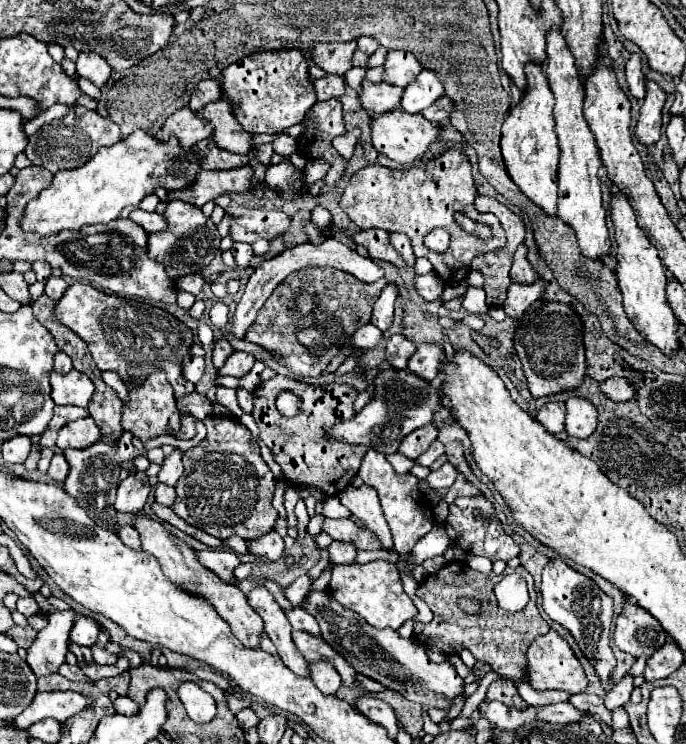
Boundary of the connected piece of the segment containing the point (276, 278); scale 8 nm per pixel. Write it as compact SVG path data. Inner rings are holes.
M328 238L328 240L324 240L324 242L318 244L318 246L314 246L314 244L300 244L300 246L292 248L292 250L284 250L282 254L278 254L278 256L272 258L272 260L266 260L260 268L256 268L256 270L252 272L252 276L250 276L250 280L248 280L248 284L246 284L246 292L244 292L242 300L238 302L238 306L236 306L236 310L234 310L234 316L230 318L230 322L232 322L230 334L232 334L234 338L244 338L246 332L248 332L248 328L250 328L252 322L256 320L258 310L264 306L264 302L268 300L268 296L274 292L274 288L276 288L288 274L292 274L292 272L296 272L296 270L302 270L302 268L306 268L306 266L330 266L330 268L348 272L348 274L356 276L356 278L362 280L362 282L374 282L374 280L378 280L378 278L384 276L384 268L382 268L378 262L360 256L354 248L350 248L348 244L344 244L344 242L336 240L336 238Z

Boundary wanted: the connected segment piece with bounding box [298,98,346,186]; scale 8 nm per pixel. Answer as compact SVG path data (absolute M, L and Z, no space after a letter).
M332 98L326 102L316 102L302 124L304 132L298 136L298 154L304 158L326 160L330 164L330 170L322 180L328 186L334 186L346 170L346 160L332 146L332 140L340 136L340 132L346 132L340 100Z

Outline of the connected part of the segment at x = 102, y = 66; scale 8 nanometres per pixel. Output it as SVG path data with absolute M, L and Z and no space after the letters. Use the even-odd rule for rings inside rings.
M80 52L76 60L76 70L80 76L92 80L92 84L98 88L102 88L108 82L110 72L112 72L108 62L94 52Z

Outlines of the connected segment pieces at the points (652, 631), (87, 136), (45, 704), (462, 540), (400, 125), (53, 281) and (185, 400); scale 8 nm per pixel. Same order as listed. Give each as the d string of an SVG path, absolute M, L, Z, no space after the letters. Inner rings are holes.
M624 604L622 614L616 620L614 642L622 652L632 654L634 658L652 656L666 642L666 632L656 618L652 618L638 604Z
M76 106L66 116L40 126L38 132L28 138L24 154L34 166L44 166L52 174L56 174L58 170L72 170L86 164L100 146L114 146L116 142L120 142L120 128L112 120L102 118L100 114L84 106Z
M72 690L64 692L36 692L32 704L12 720L14 726L18 728L28 728L34 722L40 722L44 718L56 718L58 722L64 722L78 714L80 710L90 708L92 702Z
M476 496L476 498L458 498L452 506L450 506L450 514L446 520L446 534L452 542L460 544L464 550L478 554L478 556L486 556L492 562L496 560L510 560L514 556L518 556L520 546L502 532L500 522L494 514L492 504L484 498L484 496Z
M400 108L386 112L384 116L374 116L370 120L370 130L372 130L372 146L386 158L396 160L400 164L412 164L420 160L420 156L428 150L428 146L440 136L440 130L436 124L424 120L422 114L408 114Z
M50 276L50 280L48 280L46 286L44 286L44 294L46 294L48 298L52 298L52 300L60 300L62 294L66 292L66 288L68 288L68 284L66 284L64 278Z
M196 390L177 399L177 408L180 416L190 414L194 420L202 420L204 416L208 416L212 412L212 404Z

